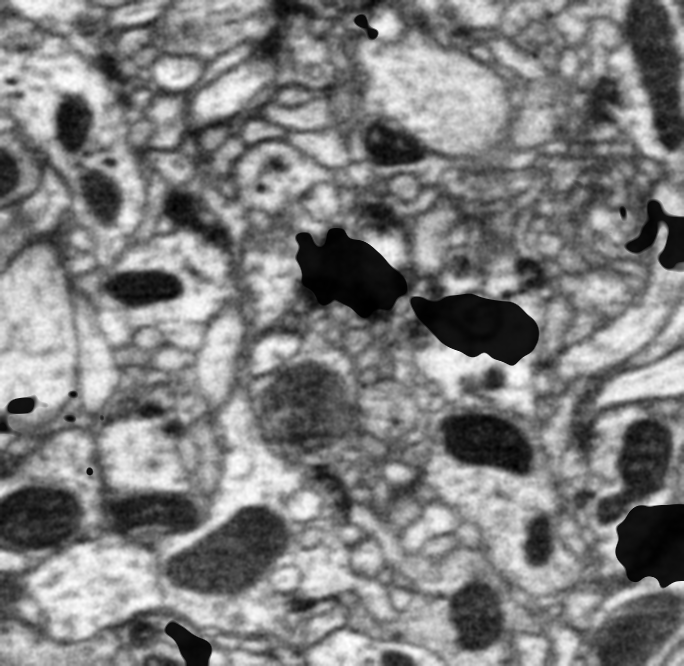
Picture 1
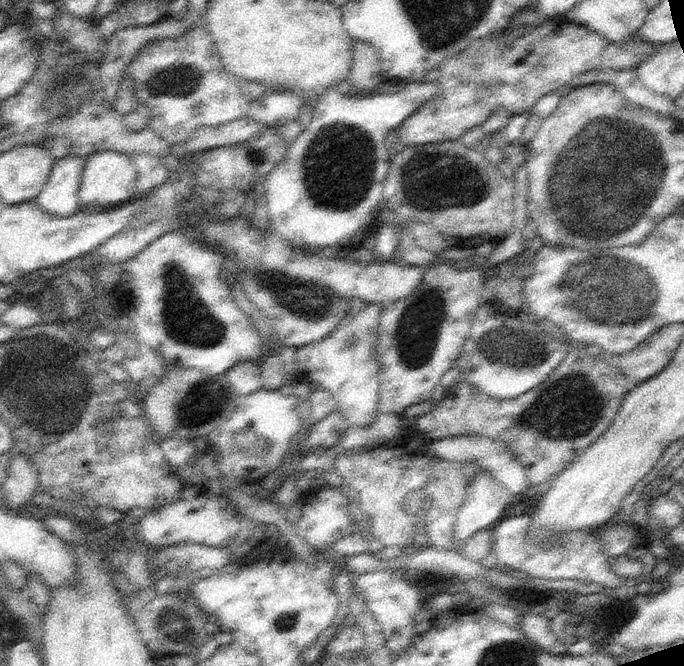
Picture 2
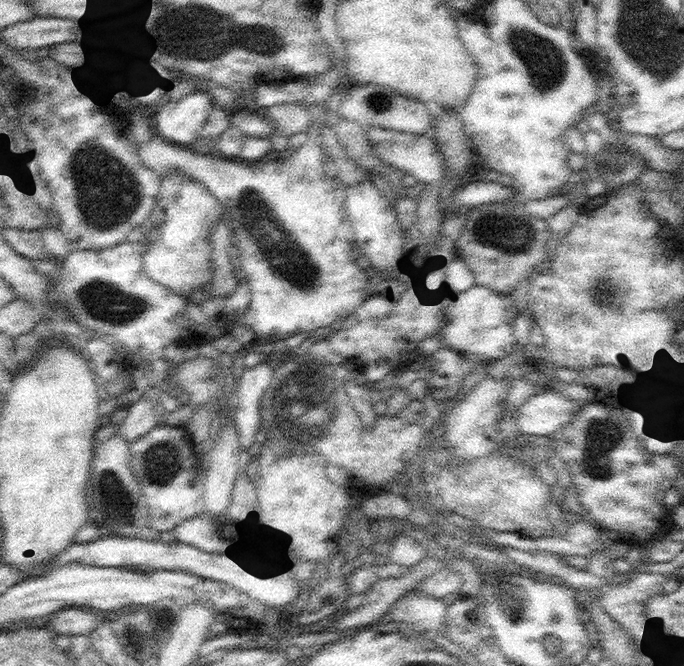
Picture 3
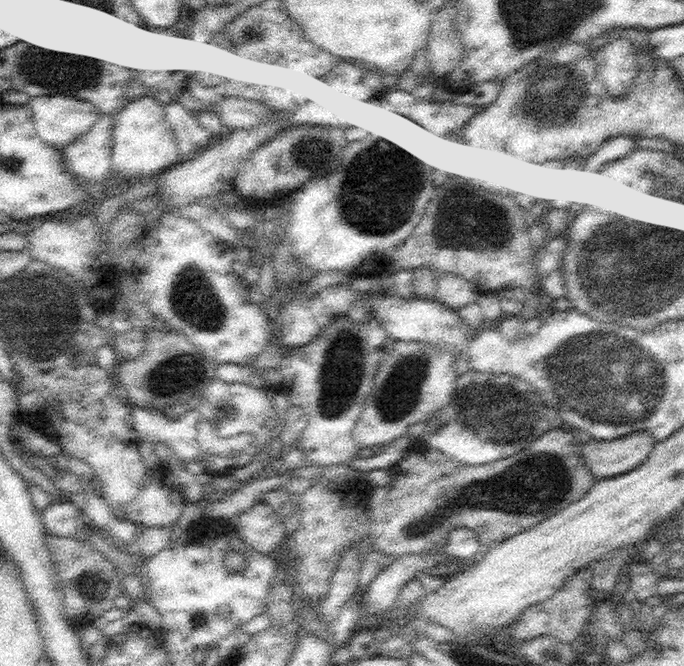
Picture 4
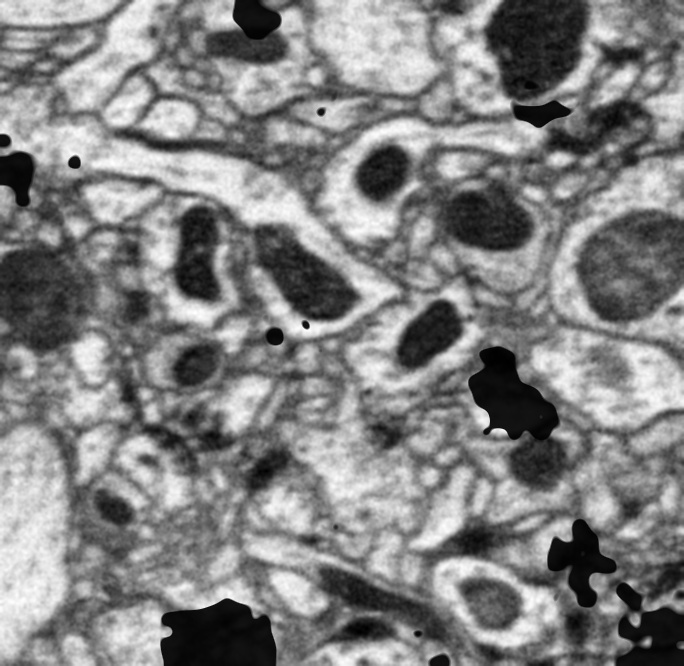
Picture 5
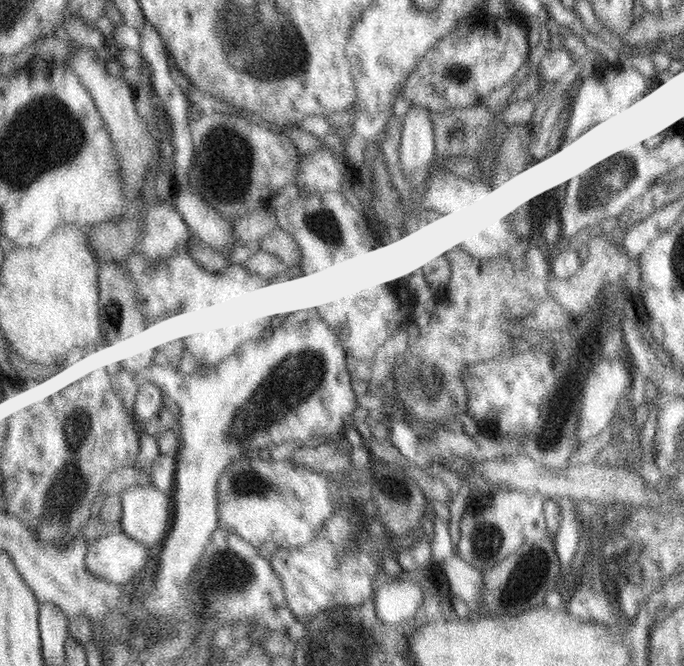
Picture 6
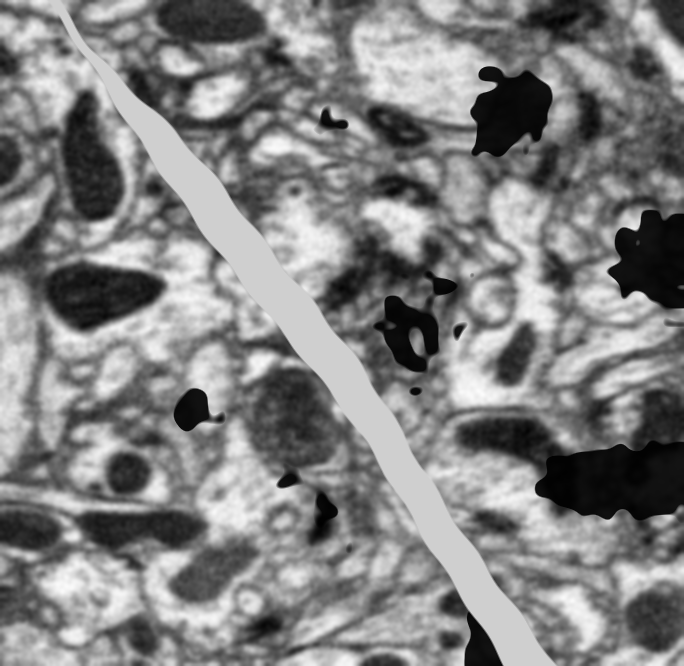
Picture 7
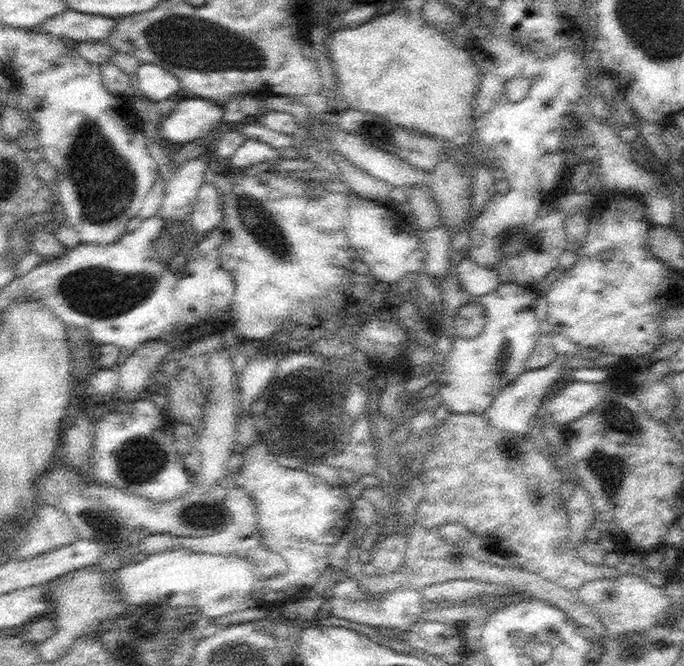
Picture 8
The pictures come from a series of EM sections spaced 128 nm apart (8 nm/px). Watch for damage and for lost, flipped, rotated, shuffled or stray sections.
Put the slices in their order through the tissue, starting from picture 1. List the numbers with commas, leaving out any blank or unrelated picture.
1, 7, 8, 3, 6, 5, 2, 4

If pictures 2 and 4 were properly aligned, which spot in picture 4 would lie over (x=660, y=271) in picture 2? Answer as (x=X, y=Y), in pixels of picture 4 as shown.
(x=663, y=371)

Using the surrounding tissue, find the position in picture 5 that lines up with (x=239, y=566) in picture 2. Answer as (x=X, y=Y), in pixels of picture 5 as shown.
(x=178, y=528)

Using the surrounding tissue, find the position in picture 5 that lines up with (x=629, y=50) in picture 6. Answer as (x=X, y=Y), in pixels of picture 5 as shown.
(x=591, y=643)

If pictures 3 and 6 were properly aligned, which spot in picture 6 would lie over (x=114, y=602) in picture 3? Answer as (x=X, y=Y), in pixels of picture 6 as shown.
(x=611, y=570)

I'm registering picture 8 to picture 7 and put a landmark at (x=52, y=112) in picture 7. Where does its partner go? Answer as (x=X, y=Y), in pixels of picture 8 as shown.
(x=54, y=124)

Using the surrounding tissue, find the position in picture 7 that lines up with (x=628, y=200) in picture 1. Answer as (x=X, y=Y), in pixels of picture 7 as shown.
(x=650, y=194)

